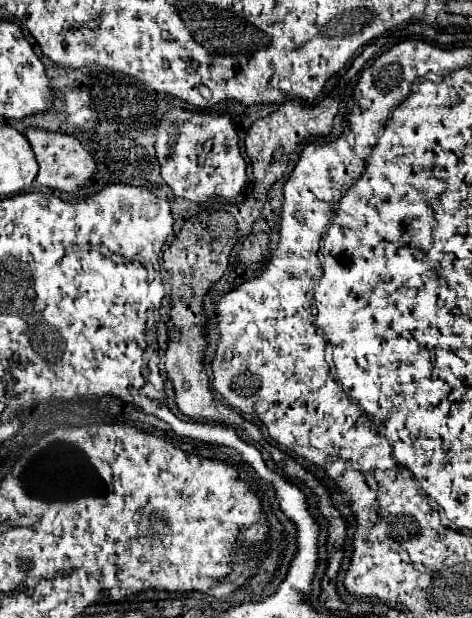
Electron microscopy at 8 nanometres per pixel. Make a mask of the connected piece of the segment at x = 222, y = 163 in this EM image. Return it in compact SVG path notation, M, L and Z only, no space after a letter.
M178 107L170 109L156 133L156 157L160 161L160 175L174 195L194 203L214 198L234 199L243 193L247 185L247 165L240 155L236 125L226 113L192 113Z

